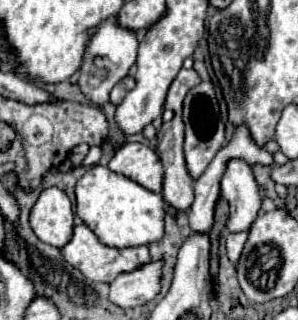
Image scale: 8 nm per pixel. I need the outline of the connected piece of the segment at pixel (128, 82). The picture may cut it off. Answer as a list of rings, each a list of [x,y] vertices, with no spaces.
[[[126,76],[126,78],[122,78],[116,86],[114,86],[114,90],[110,92],[110,102],[112,104],[120,104],[122,102],[122,98],[132,90],[136,86],[136,80],[132,78],[132,76]]]

